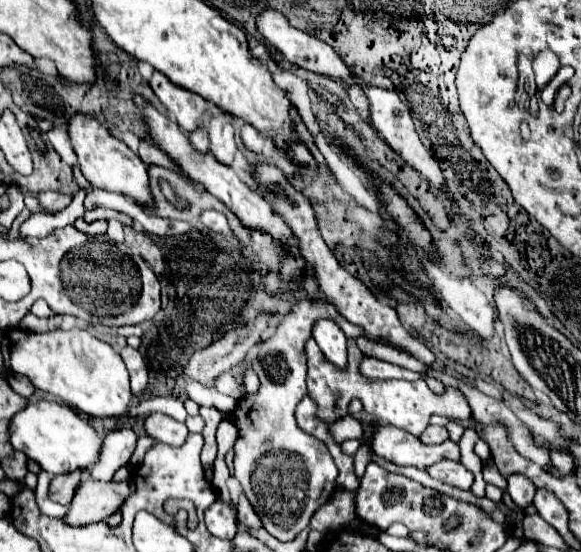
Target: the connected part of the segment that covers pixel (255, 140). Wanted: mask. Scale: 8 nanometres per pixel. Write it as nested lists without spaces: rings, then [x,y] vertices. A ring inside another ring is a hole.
[[[244,124],[240,128],[240,138],[242,138],[242,132],[244,132],[244,144],[250,144],[252,150],[260,150],[262,152],[262,146],[264,146],[264,138],[248,124]]]

